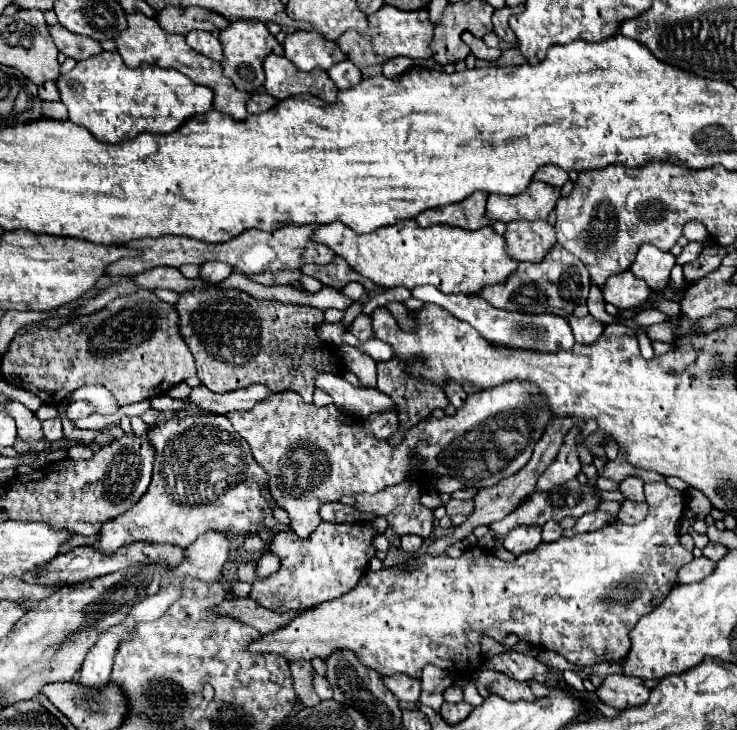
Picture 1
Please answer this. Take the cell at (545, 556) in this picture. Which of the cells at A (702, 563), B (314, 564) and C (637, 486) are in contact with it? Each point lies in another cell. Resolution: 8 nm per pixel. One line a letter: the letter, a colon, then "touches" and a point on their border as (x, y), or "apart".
A: touches (682, 567)
B: touches (339, 596)
C: touches (644, 492)

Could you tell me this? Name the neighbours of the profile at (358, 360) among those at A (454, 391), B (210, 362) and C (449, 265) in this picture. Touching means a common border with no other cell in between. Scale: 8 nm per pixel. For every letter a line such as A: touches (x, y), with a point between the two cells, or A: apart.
A: apart
B: touches (340, 359)
C: apart

